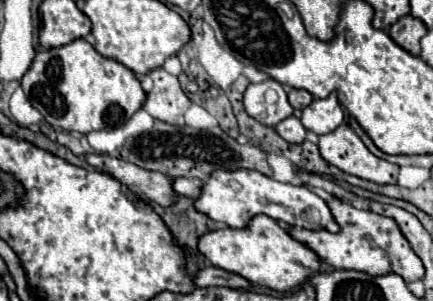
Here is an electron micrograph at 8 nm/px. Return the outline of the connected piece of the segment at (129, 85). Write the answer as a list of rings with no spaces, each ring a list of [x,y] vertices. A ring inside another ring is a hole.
[[[76,39],[74,43],[58,49],[40,49],[32,67],[22,77],[22,89],[28,101],[52,127],[78,133],[114,129],[126,123],[146,99],[140,81],[128,67],[114,59],[102,57],[84,39]]]

